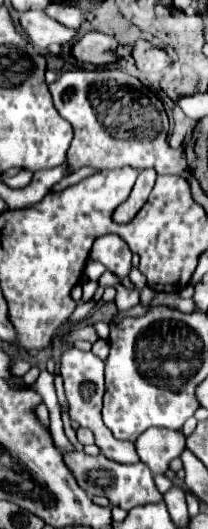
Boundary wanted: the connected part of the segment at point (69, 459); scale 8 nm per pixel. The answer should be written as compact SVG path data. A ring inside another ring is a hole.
M72 452L64 454L64 460L68 468L74 472L78 484L90 494L90 496L108 496L112 506L120 506L122 510L132 510L134 506L146 504L146 502L160 502L162 494L154 486L154 478L150 468L146 464L136 462L136 464L118 464L108 460L104 454L98 456L88 456L84 452Z

